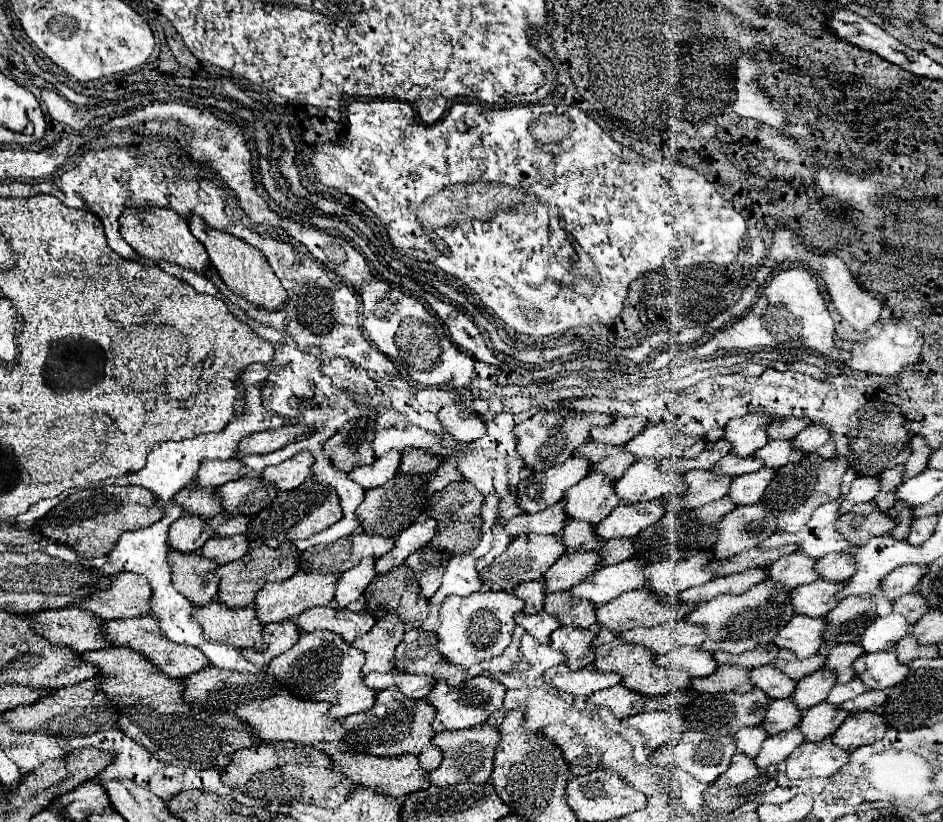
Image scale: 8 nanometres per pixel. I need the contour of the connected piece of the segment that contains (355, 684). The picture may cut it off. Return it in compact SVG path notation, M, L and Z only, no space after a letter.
M316 630L312 634L302 634L300 640L288 652L270 660L266 672L272 674L282 686L290 690L292 696L300 700L328 702L330 704L328 716L342 720L350 714L366 712L374 704L376 692L360 684L362 664L364 664L364 652L358 652L332 632Z

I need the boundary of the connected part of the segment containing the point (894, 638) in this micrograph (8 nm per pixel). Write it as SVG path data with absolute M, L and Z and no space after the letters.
M888 614L884 618L876 618L860 636L860 646L864 652L886 652L892 646L910 634L910 624L896 614Z

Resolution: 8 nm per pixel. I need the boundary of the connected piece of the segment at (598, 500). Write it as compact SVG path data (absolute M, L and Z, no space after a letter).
M588 474L564 494L564 512L568 518L600 524L618 504L612 482L602 474Z

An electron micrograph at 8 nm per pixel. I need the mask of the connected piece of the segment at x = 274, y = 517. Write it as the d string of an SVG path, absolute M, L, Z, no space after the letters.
M306 482L290 492L280 492L272 500L272 504L260 510L260 514L252 516L246 528L246 538L250 542L250 548L260 548L260 546L280 548L284 542L294 544L296 540L304 540L328 528L330 524L338 522L340 516L342 516L342 508L338 504L336 492L332 492L332 488L326 488L324 484Z

